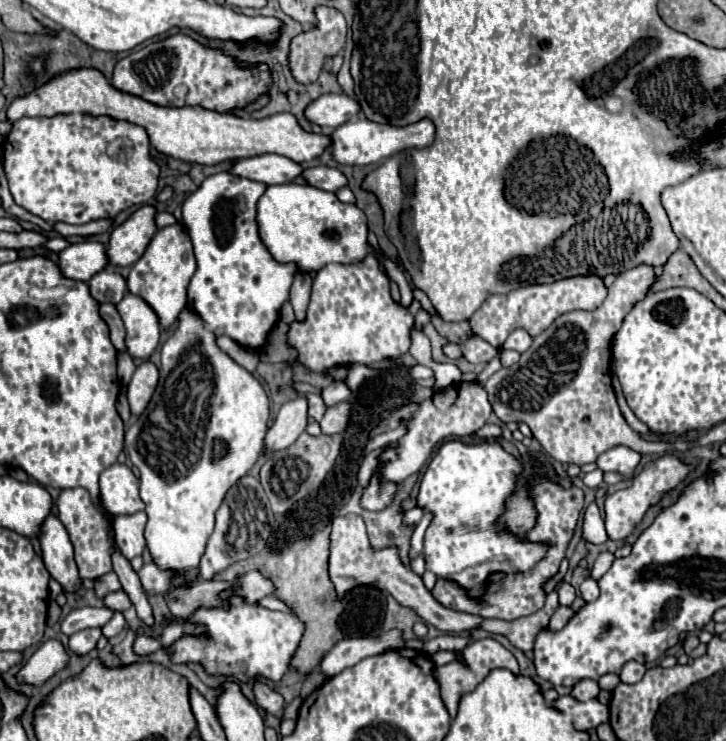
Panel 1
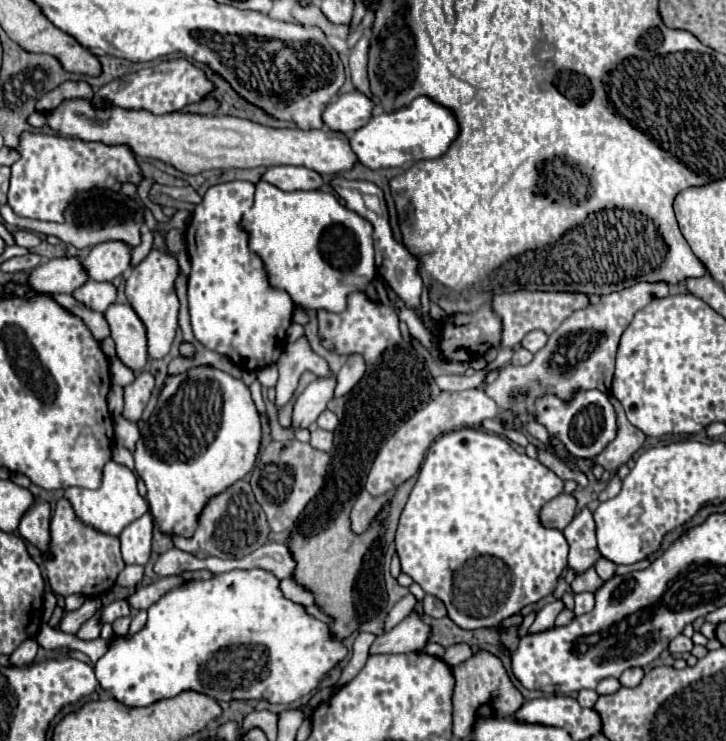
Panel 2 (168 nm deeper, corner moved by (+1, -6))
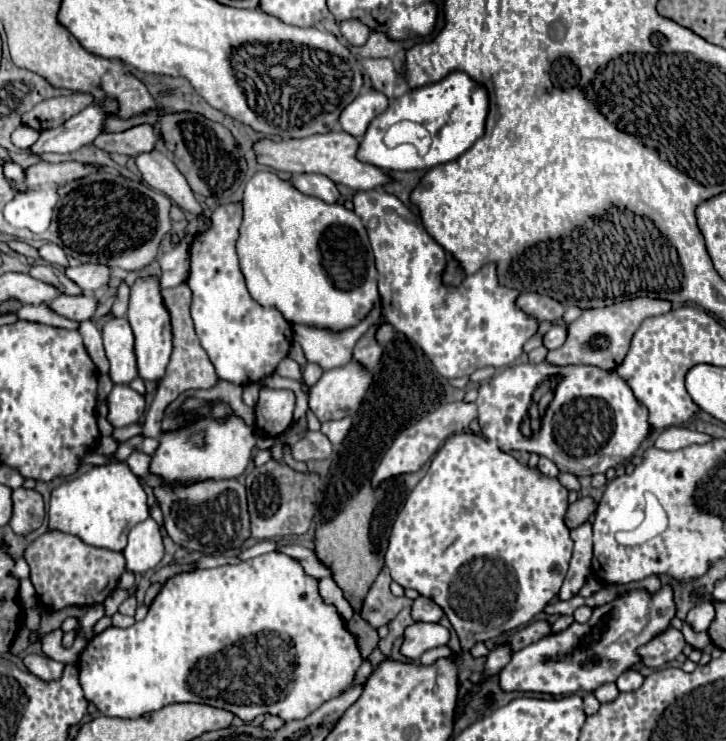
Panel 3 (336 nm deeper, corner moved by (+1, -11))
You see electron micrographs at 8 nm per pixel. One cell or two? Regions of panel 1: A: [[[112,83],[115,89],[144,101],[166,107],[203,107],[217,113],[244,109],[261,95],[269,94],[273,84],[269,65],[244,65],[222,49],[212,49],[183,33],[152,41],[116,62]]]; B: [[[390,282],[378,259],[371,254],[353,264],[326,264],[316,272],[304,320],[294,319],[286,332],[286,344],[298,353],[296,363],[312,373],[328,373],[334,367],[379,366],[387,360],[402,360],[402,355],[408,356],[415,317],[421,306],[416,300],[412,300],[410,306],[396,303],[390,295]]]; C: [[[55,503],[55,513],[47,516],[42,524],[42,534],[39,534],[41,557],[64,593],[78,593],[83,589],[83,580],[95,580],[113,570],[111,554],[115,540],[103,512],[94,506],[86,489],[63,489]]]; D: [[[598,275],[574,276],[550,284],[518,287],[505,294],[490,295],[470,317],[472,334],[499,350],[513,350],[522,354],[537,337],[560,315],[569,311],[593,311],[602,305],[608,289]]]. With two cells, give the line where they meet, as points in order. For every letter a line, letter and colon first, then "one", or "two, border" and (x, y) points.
A: one
B: one
C: two, border (55, 512), (57, 519), (63, 525), (69, 537), (77, 571), (83, 579)
D: two, border (532, 338), (523, 328), (516, 328), (502, 343), (501, 349)

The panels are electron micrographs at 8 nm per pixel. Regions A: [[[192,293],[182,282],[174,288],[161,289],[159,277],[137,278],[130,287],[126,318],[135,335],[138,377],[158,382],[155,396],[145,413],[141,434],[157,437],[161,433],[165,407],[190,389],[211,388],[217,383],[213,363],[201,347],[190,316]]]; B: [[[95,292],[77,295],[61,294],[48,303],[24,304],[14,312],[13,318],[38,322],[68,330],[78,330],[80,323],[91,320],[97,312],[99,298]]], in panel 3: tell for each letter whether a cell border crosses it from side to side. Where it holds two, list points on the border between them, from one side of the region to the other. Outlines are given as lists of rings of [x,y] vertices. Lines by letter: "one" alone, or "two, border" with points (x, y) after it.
A: two, border (162, 289), (160, 293), (169, 314), (172, 340), (169, 360), (158, 382)
B: two, border (48, 303), (53, 310), (80, 322)

